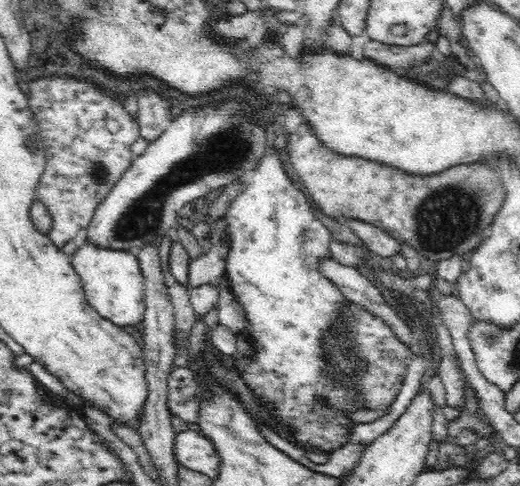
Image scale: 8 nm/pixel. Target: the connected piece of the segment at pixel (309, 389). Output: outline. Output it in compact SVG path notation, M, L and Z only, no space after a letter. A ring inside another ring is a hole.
M272 147L270 151L266 153L266 157L263 157L258 164L254 177L251 177L252 183L250 183L250 185L246 187L246 191L230 205L230 209L228 209L228 213L226 213L225 223L228 227L228 231L226 231L225 270L228 271L228 279L232 281L232 289L234 289L236 297L238 297L238 301L244 305L244 309L246 309L246 313L248 313L248 319L250 319L250 325L252 325L250 335L252 335L254 347L256 347L256 359L250 361L250 359L240 359L240 357L238 357L238 359L236 359L236 367L242 371L244 381L246 381L248 387L262 399L262 403L266 403L266 405L272 409L272 413L274 413L280 421L284 421L288 427L294 429L294 439L296 439L296 441L300 441L300 443L304 443L304 445L318 447L318 449L326 449L326 452L329 452L330 449L334 451L348 443L348 427L352 425L348 419L344 419L344 417L340 415L338 409L342 409L342 411L346 411L346 413L350 413L350 411L356 409L356 405L354 405L356 393L354 393L354 391L340 391L340 389L332 387L332 385L330 385L330 373L334 373L334 371L346 371L346 373L351 373L354 367L358 367L358 362L356 362L354 358L344 358L342 354L334 356L331 360L324 358L321 340L322 337L328 333L330 325L336 323L336 319L338 319L340 313L344 311L345 303L350 301L347 301L342 295L342 292L336 288L336 285L332 284L331 280L322 273L321 264L323 259L330 258L331 251L329 250L329 245L333 239L330 231L319 219L316 219L310 199L307 198L307 195L304 195L303 190L296 184L296 180L292 178L291 174L291 171L288 169L287 159L285 159L284 150ZM316 397L326 397L326 399L330 401L330 405L332 405L336 411L324 409L324 407L318 403Z

